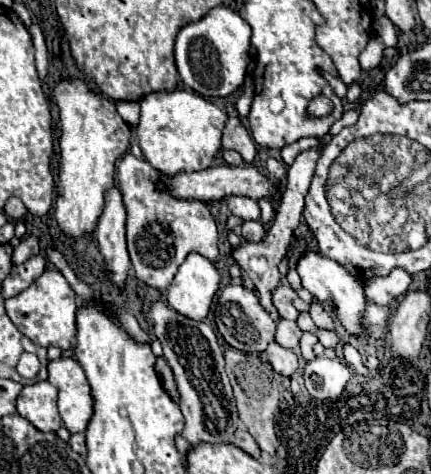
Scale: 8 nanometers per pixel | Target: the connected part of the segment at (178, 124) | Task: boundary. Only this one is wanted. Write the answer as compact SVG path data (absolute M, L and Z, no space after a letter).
M185 89L157 91L141 99L141 119L137 125L143 157L159 171L177 175L179 171L203 171L211 167L219 147L227 113L197 93Z

